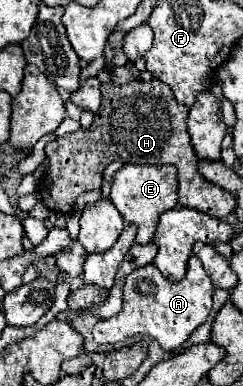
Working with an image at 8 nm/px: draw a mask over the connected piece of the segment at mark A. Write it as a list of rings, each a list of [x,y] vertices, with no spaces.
[[[196,256],[190,258],[186,276],[180,282],[166,280],[154,264],[146,264],[126,276],[122,294],[122,312],[118,312],[112,318],[98,320],[92,330],[94,340],[98,344],[116,344],[136,334],[148,334],[164,350],[176,350],[208,318],[212,310],[212,294],[214,284]]]

